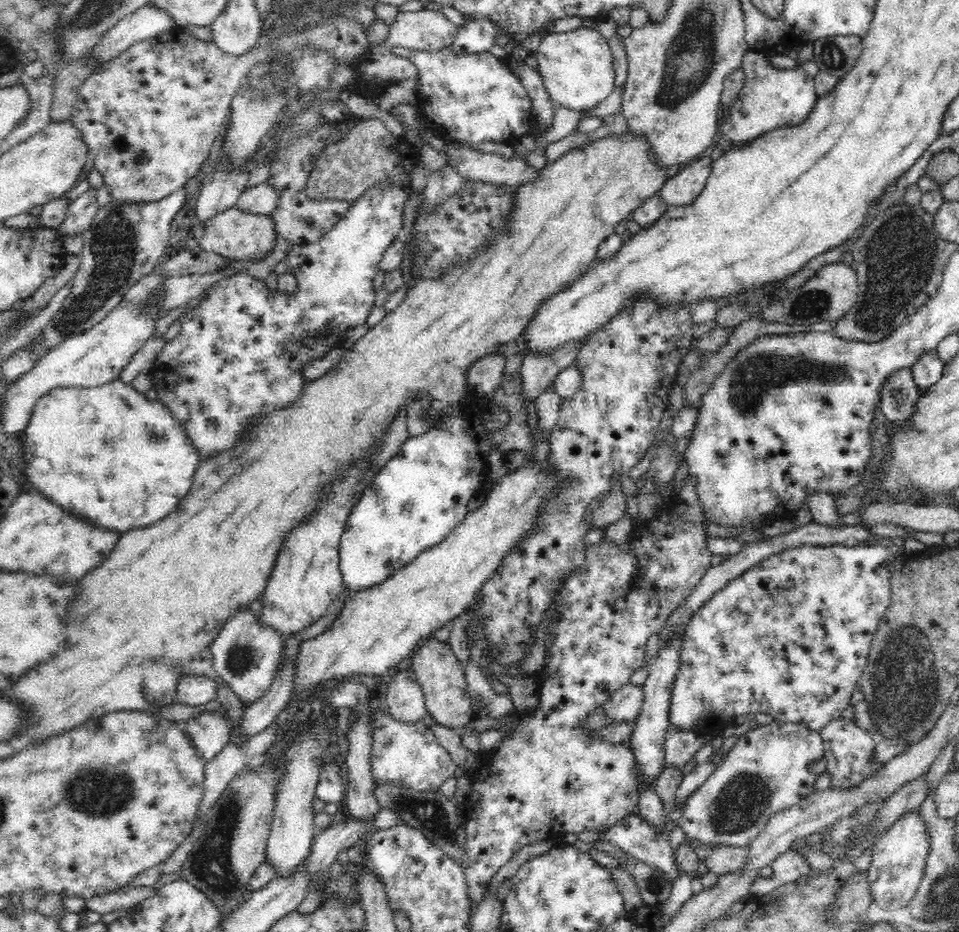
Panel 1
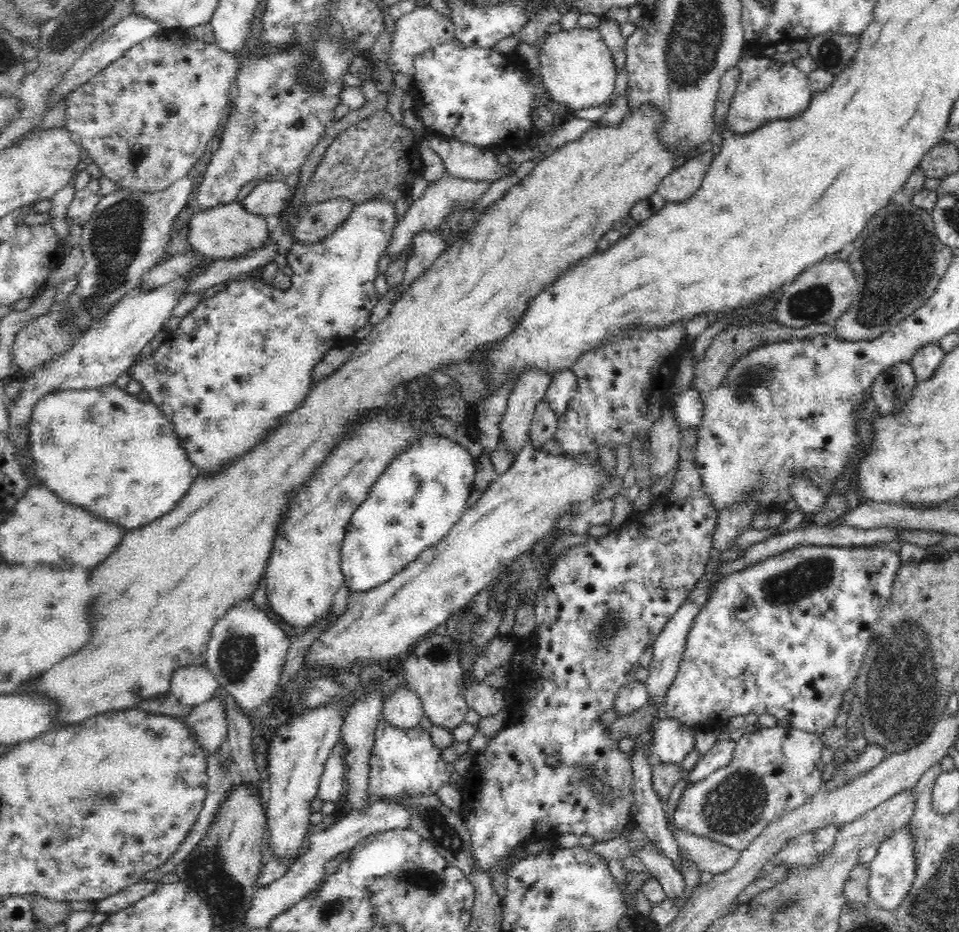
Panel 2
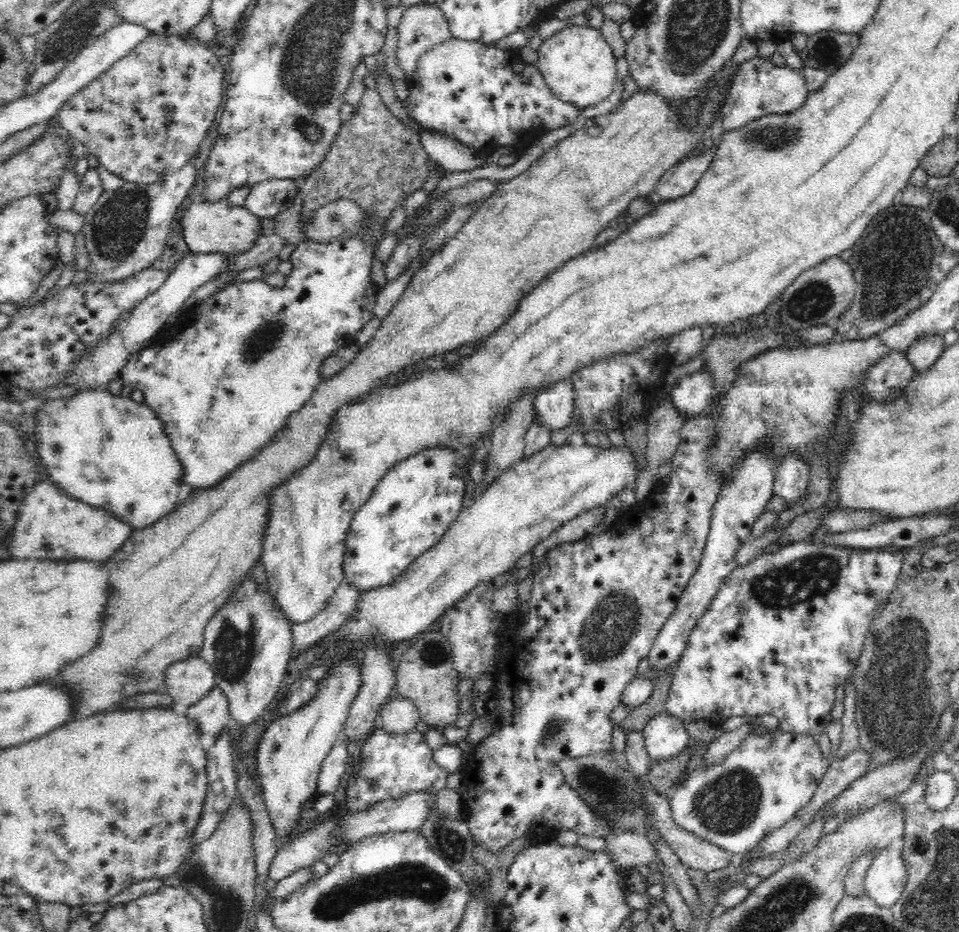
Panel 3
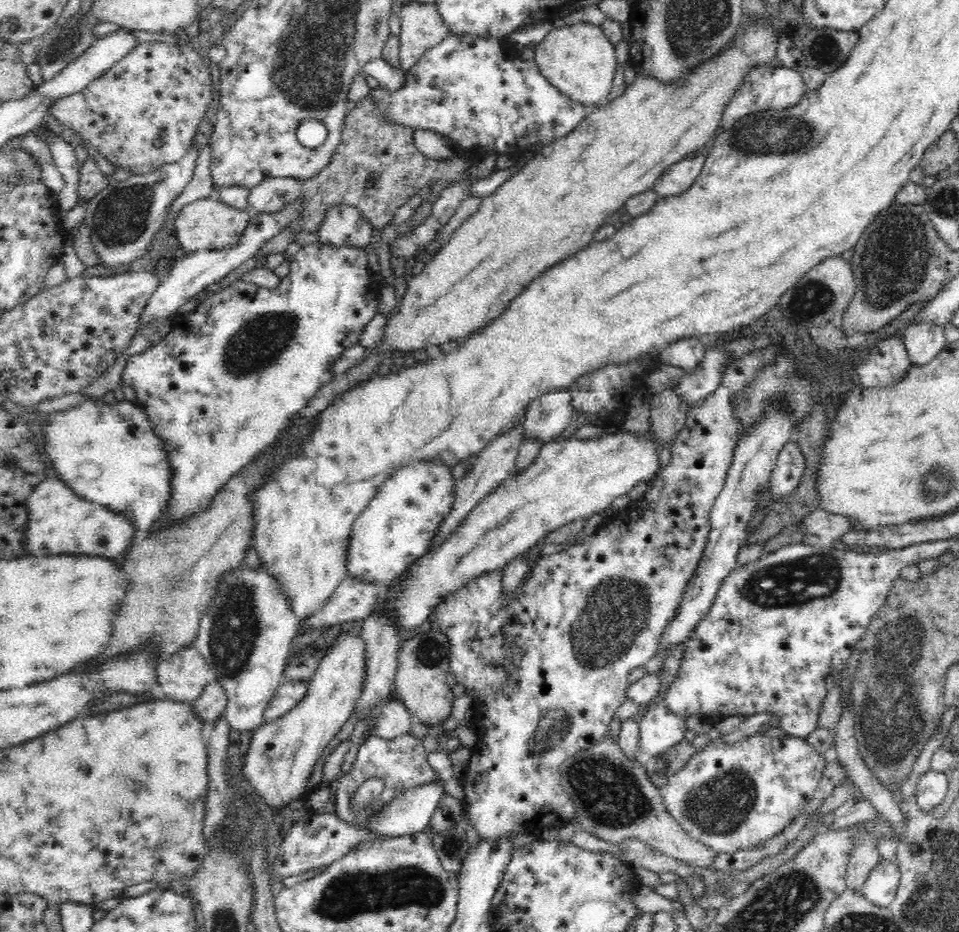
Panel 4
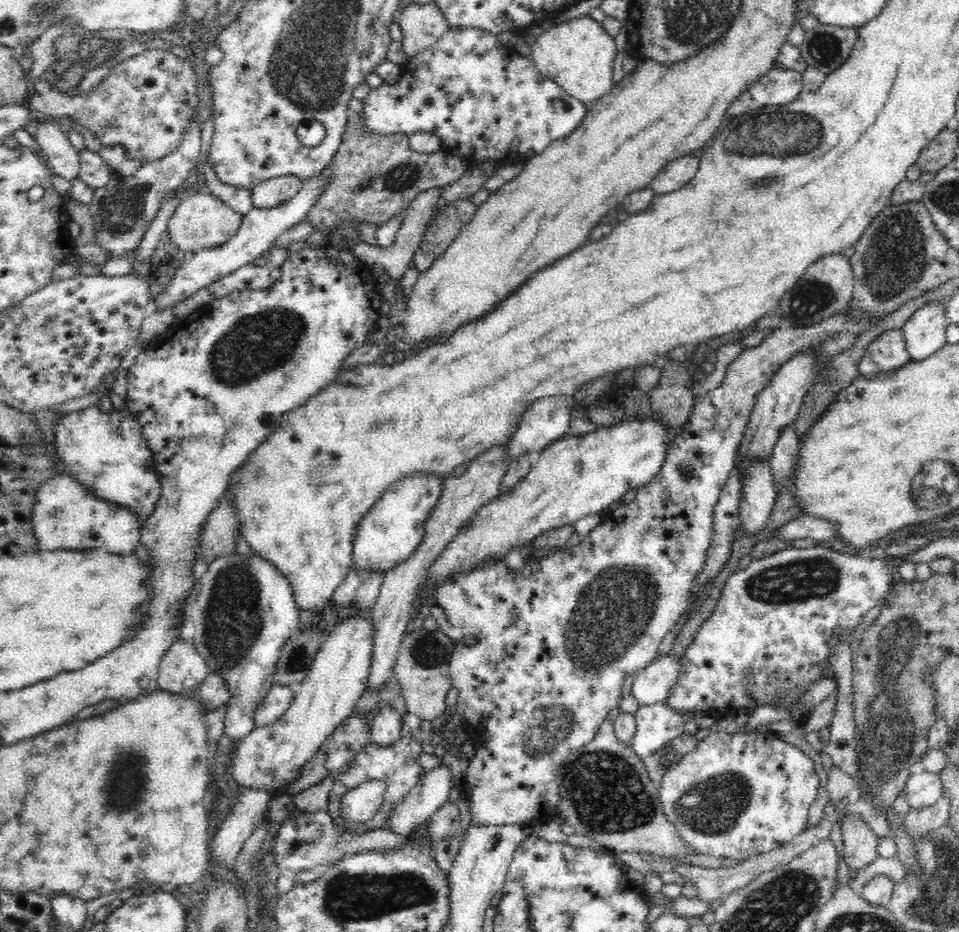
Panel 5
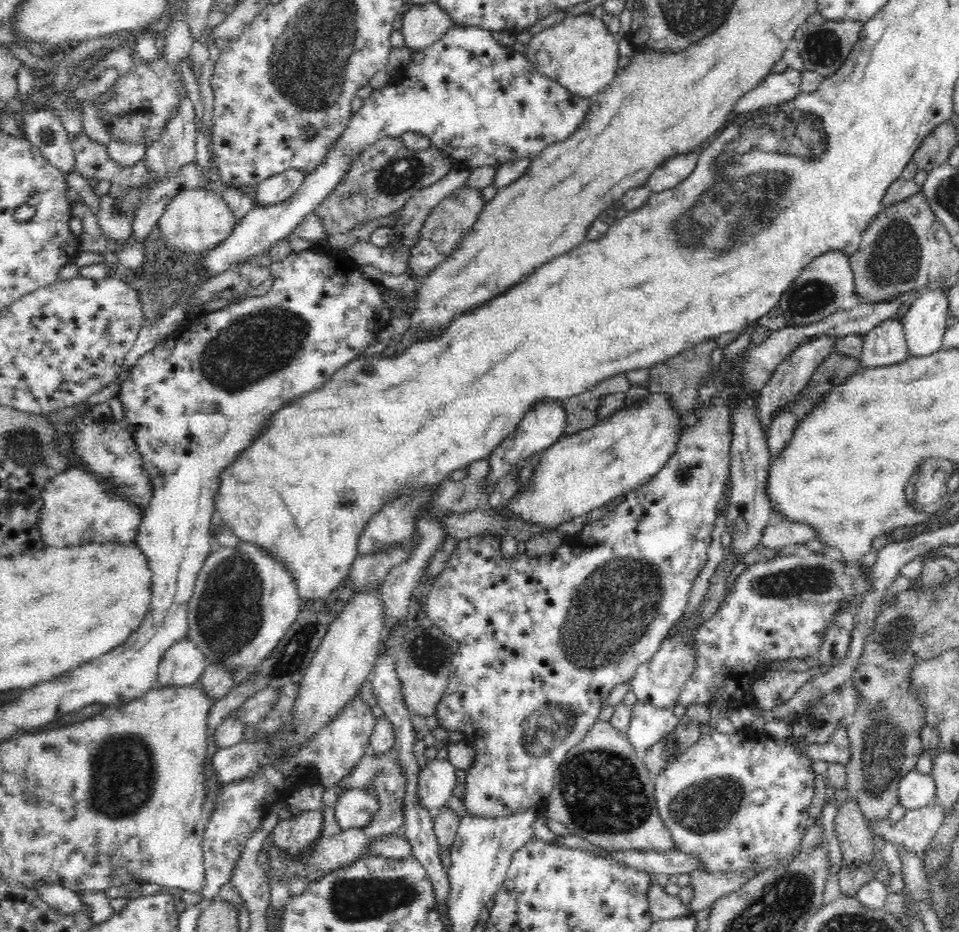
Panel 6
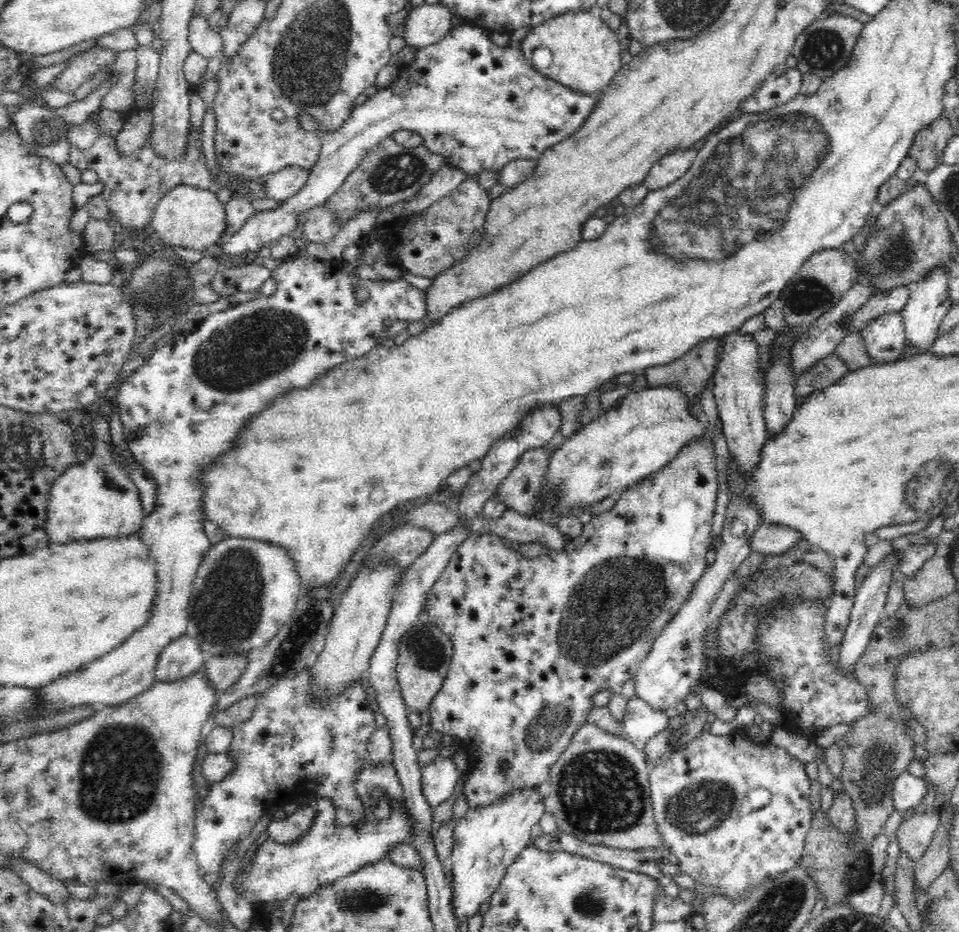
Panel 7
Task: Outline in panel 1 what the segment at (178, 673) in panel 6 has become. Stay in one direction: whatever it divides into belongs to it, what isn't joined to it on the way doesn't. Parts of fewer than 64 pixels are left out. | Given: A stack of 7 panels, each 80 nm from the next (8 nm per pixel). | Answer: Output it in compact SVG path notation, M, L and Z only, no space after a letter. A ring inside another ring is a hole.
M182 675L177 680L176 702L186 706L208 704L216 700L218 685L204 675Z

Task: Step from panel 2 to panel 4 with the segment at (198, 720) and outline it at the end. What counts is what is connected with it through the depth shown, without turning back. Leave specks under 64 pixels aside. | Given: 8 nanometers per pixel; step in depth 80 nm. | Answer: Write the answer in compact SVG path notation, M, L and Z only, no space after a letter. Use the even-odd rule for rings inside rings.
M218 680L210 681L204 687L202 694L192 704L194 715L198 715L202 722L215 723L215 720L224 717L228 695Z

